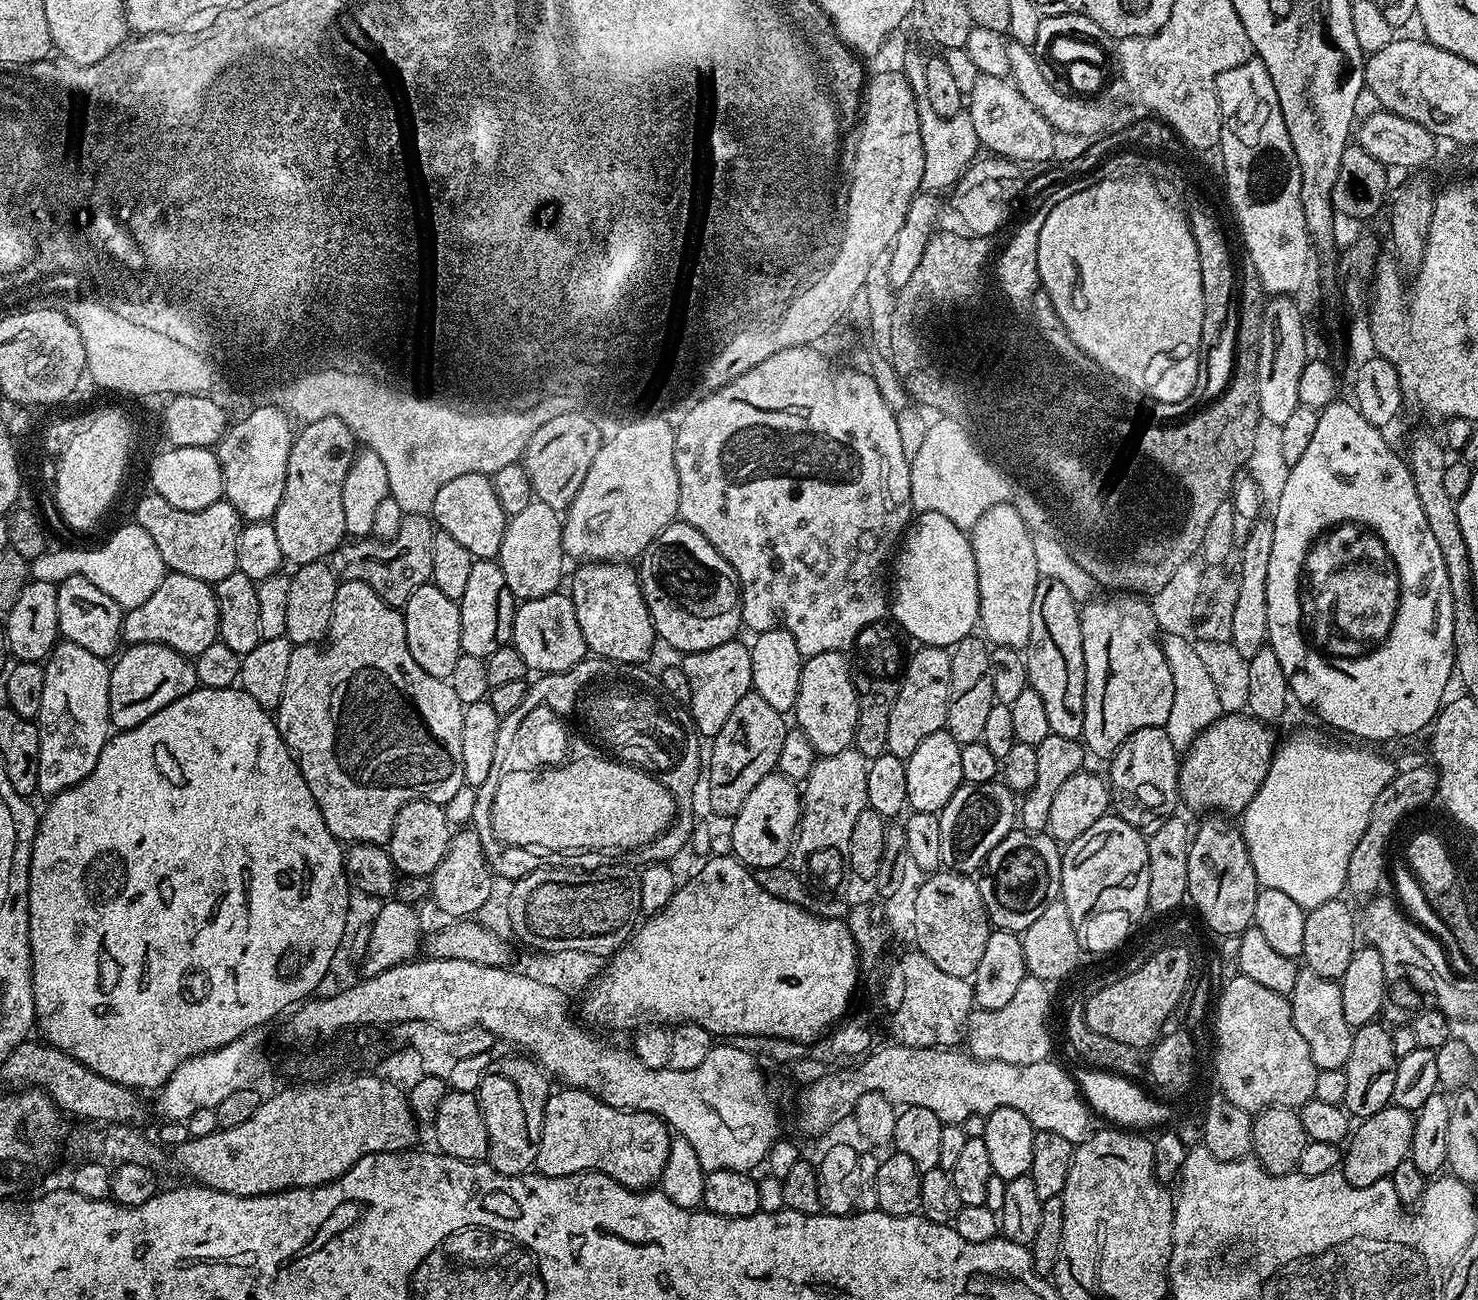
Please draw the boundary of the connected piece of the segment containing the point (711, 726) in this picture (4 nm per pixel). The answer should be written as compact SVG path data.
M727 640L722 642L722 646L690 652L683 657L684 680L688 683L688 704L692 707L691 723L701 737L714 738L718 730L726 726L726 718L734 714L734 706L738 706L738 701L753 691L752 649L747 643L743 644L742 640Z

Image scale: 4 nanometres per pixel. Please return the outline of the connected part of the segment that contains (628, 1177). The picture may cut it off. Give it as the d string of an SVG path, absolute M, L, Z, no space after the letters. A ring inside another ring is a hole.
M567 1086L559 1089L561 1092L553 1091L546 1102L544 1111L544 1121L542 1122L542 1134L538 1142L538 1154L536 1155L535 1171L542 1176L569 1176L575 1172L601 1172L606 1174L609 1180L616 1180L622 1186L633 1190L648 1190L653 1187L654 1182L659 1181L661 1174L664 1172L666 1158L670 1154L670 1146L674 1139L673 1133L667 1124L660 1117L650 1114L649 1112L629 1112L623 1108L612 1108L608 1104L603 1104L597 1096L590 1092L584 1091L583 1088L570 1088Z

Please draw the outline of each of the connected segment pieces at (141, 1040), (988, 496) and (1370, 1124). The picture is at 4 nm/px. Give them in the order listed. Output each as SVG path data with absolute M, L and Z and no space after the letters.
M198 686L198 687L197 687L197 688L195 688L195 689L194 689L194 691L192 691L192 692L191 692L191 693L190 693L190 694L186 694L186 695L185 695L185 696L183 696L183 697L182 697L182 698L178 698L178 699L177 699L177 700L175 700L175 701L174 701L174 702L170 702L170 706L166 706L166 707L165 707L165 708L163 708L163 709L162 709L162 710L158 710L158 714L154 714L154 715L153 715L153 716L151 716L151 717L150 717L150 718L146 718L146 722L142 722L142 723L141 723L141 724L139 724L139 725L138 725L138 726L134 726L134 727L133 727L133 728L125 728L125 729L123 729L123 730L120 730L120 731L117 731L117 732L116 732L116 733L115 733L115 734L112 734L112 735L109 735L109 738L108 738L108 741L107 741L107 742L106 742L106 743L105 743L105 744L104 744L104 749L103 749L103 750L102 750L102 754L98 754L98 762L97 762L97 763L96 763L96 765L95 765L95 766L94 766L94 770L90 770L90 774L89 774L89 775L88 775L88 776L87 776L87 777L86 777L86 778L82 778L82 782L78 782L78 783L77 783L77 784L75 784L75 785L74 785L74 786L70 786L70 787L69 787L69 788L67 788L67 789L66 789L66 791L65 791L65 792L60 792L60 793L58 793L58 795L57 795L57 796L53 796L53 797L51 797L51 799L49 799L49 800L48 800L48 801L47 801L47 804L48 804L48 809L46 809L46 810L45 810L45 812L44 812L44 816L43 816L43 812L42 812L42 815L41 815L41 816L40 816L40 817L39 817L39 820L38 820L38 823L37 823L37 825L36 825L36 837L35 837L35 838L34 838L34 842L33 842L33 843L32 843L32 853L31 853L31 854L30 854L30 870L29 870L29 871L28 871L28 921L29 921L29 922L30 922L30 950L31 950L31 951L32 951L32 993L33 993L33 994L34 994L34 1002L35 1002L35 1003L36 1003L36 1019L37 1019L37 1021L38 1021L38 1028L41 1028L41 1030L42 1030L42 1031L44 1031L44 1036L45 1036L45 1037L44 1037L44 1036L43 1036L43 1039L44 1039L44 1040L45 1040L45 1041L47 1041L47 1043L48 1043L48 1044L49 1044L49 1045L51 1045L51 1046L52 1046L52 1047L53 1047L53 1048L57 1048L57 1049L58 1049L58 1051L62 1051L62 1052L65 1052L65 1053L66 1053L66 1054L67 1054L67 1055L70 1055L70 1056L73 1056L73 1058L74 1058L74 1059L76 1059L76 1060L77 1060L77 1061L78 1061L78 1062L80 1062L80 1063L82 1063L82 1064L85 1064L85 1065L86 1065L86 1066L87 1066L87 1068L88 1068L88 1069L90 1069L90 1070L91 1070L91 1071L94 1071L94 1072L96 1072L96 1073L97 1073L97 1074L98 1074L98 1075L100 1075L100 1076L101 1076L101 1078L102 1078L102 1079L109 1079L109 1080L110 1080L110 1082L114 1082L114 1083L118 1083L118 1084L121 1084L121 1085L122 1085L122 1086L123 1086L123 1087L126 1087L126 1088L131 1088L131 1089L133 1089L133 1090L141 1090L141 1089L140 1089L140 1088L152 1088L152 1089L151 1089L151 1090L156 1090L156 1089L159 1089L159 1088L160 1088L160 1087L161 1087L161 1086L163 1086L163 1084L164 1084L164 1083L165 1083L165 1082L167 1082L167 1081L168 1081L168 1079L169 1079L169 1078L171 1078L171 1077L172 1077L172 1075L173 1075L173 1074L174 1074L174 1070L178 1070L178 1066L182 1066L182 1062L186 1062L186 1061L187 1061L187 1060L188 1060L188 1059L190 1059L190 1057L192 1057L192 1056L201 1056L201 1054L202 1054L202 1053L203 1053L203 1052L212 1052L212 1051L214 1051L214 1049L215 1049L215 1048L221 1048L221 1047L222 1047L222 1046L226 1046L226 1045L227 1045L227 1044L229 1044L229 1043L230 1043L230 1042L234 1042L234 1041L235 1041L235 1040L237 1040L237 1038L238 1038L238 1037L239 1037L239 1036L245 1036L245 1034L246 1034L246 1033L247 1033L247 1032L250 1032L250 1031L253 1031L253 1030L260 1030L260 1029L263 1029L263 1028L264 1028L264 1027L265 1027L265 1026L264 1026L264 1025L263 1025L263 1024L268 1024L268 1023L270 1023L270 1022L271 1022L271 1020L272 1020L272 1019L274 1019L274 1018L275 1018L275 1016L276 1016L276 1015L278 1015L278 1014L279 1014L279 1012L284 1012L284 1011L286 1011L286 1012L285 1012L285 1013L287 1013L287 1012L288 1012L288 1011L289 1011L289 1009L291 1009L291 1008L292 1008L292 1007L293 1007L293 1006L296 1006L296 1005L299 1005L299 1004L300 1004L300 1003L301 1003L301 1001L303 1001L303 1000L304 1000L304 999L305 999L305 998L308 998L308 997L311 997L311 996L312 996L312 995L313 995L313 993L315 993L315 990L316 990L316 987L317 987L317 986L318 986L318 982L320 982L320 981L322 981L322 978L323 978L323 976L324 976L324 975L326 975L326 973L327 973L327 972L329 972L329 971L330 971L330 969L331 969L331 968L332 968L332 967L333 967L333 965L331 965L331 964L332 964L332 959L334 959L334 958L335 958L335 956L336 956L336 951L338 951L338 950L339 950L339 948L340 948L340 939L342 939L342 938L343 938L343 936L344 936L344 927L346 927L346 926L347 926L347 924L348 924L348 892L349 892L349 893L350 893L350 881L349 881L349 879L348 879L348 873L347 873L347 872L345 872L345 870L344 870L344 857L345 857L345 855L346 855L346 852L345 852L345 849L344 849L344 848L343 848L343 847L342 847L342 844L341 844L341 841L339 841L339 840L337 840L337 839L336 839L336 836L335 836L335 835L334 835L334 834L330 834L330 830L329 830L329 829L328 829L328 827L327 827L327 826L326 826L326 822L325 822L325 821L324 821L324 819L323 819L323 818L322 818L322 814L321 814L321 813L320 813L320 811L319 811L319 810L318 810L318 806L317 806L317 805L316 805L316 803L315 803L315 802L314 802L314 794L310 794L310 786L306 786L306 778L302 778L302 774L301 774L301 773L300 773L300 768L299 768L299 767L298 767L298 766L297 766L297 765L296 765L296 761L295 761L295 759L294 759L294 757L293 757L293 755L292 755L292 753L291 753L291 752L289 752L289 751L288 751L288 748L287 748L287 746L286 746L286 745L285 745L285 744L284 744L284 739L283 739L283 738L281 738L281 737L280 737L280 731L279 731L279 730L278 730L278 726L277 726L277 725L276 725L276 721L275 721L275 719L274 719L274 716L273 716L273 713L272 713L272 712L271 712L271 711L268 711L268 710L267 710L267 709L265 709L265 708L263 708L263 707L262 707L262 706L260 706L260 705L259 705L259 704L258 704L258 702L256 702L256 701L255 701L255 700L254 700L254 698L252 698L252 697L251 697L251 696L250 696L250 694L248 694L248 693L247 693L247 692L245 692L245 691L244 691L244 689L243 689L243 688L241 688L241 687L239 687L239 686L233 686L233 687L230 687L230 688L201 688L201 687L199 687L199 686Z
M942 416L926 427L924 440L911 466L911 502L917 513L938 513L964 531L971 531L982 514L1011 499L1011 485L1004 472L978 450L955 417Z
M1388 1105L1377 1114L1361 1121L1353 1129L1342 1154L1340 1171L1350 1186L1359 1189L1391 1177L1398 1163L1406 1160L1411 1153L1413 1142L1413 1113L1396 1105Z

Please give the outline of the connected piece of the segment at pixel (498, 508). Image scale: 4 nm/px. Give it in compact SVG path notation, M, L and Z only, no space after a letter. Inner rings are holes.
M475 472L474 474L462 474L462 478L450 478L442 490L438 490L438 498L434 498L434 506L430 513L435 527L439 531L450 534L450 538L456 539L466 550L470 550L473 558L478 560L496 560L502 546L502 534L508 525L508 516L502 510L502 502L498 502L498 494L494 494L491 475Z

